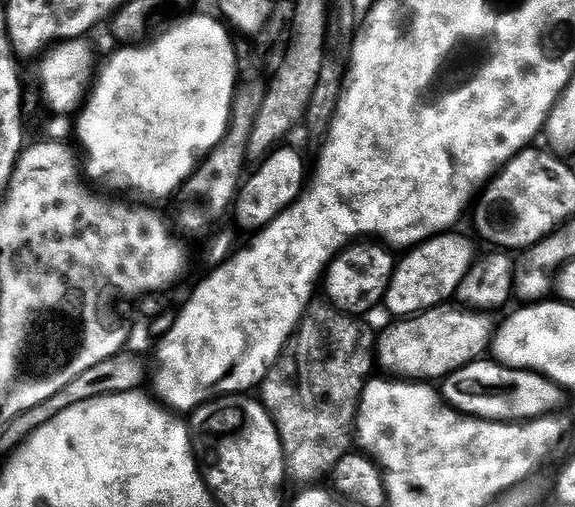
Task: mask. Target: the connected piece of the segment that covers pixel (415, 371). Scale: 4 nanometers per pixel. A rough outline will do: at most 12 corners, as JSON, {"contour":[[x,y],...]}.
{"contour":[[447,302],[398,318],[376,364],[438,382],[483,359],[495,317]]}

